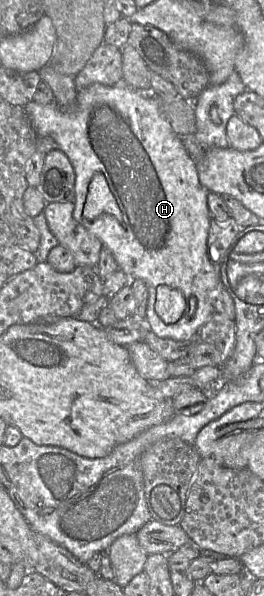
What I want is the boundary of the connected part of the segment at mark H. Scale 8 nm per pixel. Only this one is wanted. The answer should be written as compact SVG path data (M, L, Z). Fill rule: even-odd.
M94 83L77 92L75 107L62 109L56 101L42 105L31 101L24 107L37 136L51 137L58 149L70 159L75 171L74 219L99 238L112 252L119 269L131 280L141 279L147 284L149 298L146 319L148 329L160 338L187 341L198 336L201 328L215 312L214 302L221 283L219 267L209 259L207 240L211 215L207 204L208 191L201 185L196 165L185 149L182 138L172 129L161 112L155 94L141 93L125 83L106 86ZM101 172L122 211L123 221L111 214L101 214L95 220L84 218L83 212L94 174ZM167 285L182 292L187 300L183 317L174 324L166 324L155 310L157 287Z

